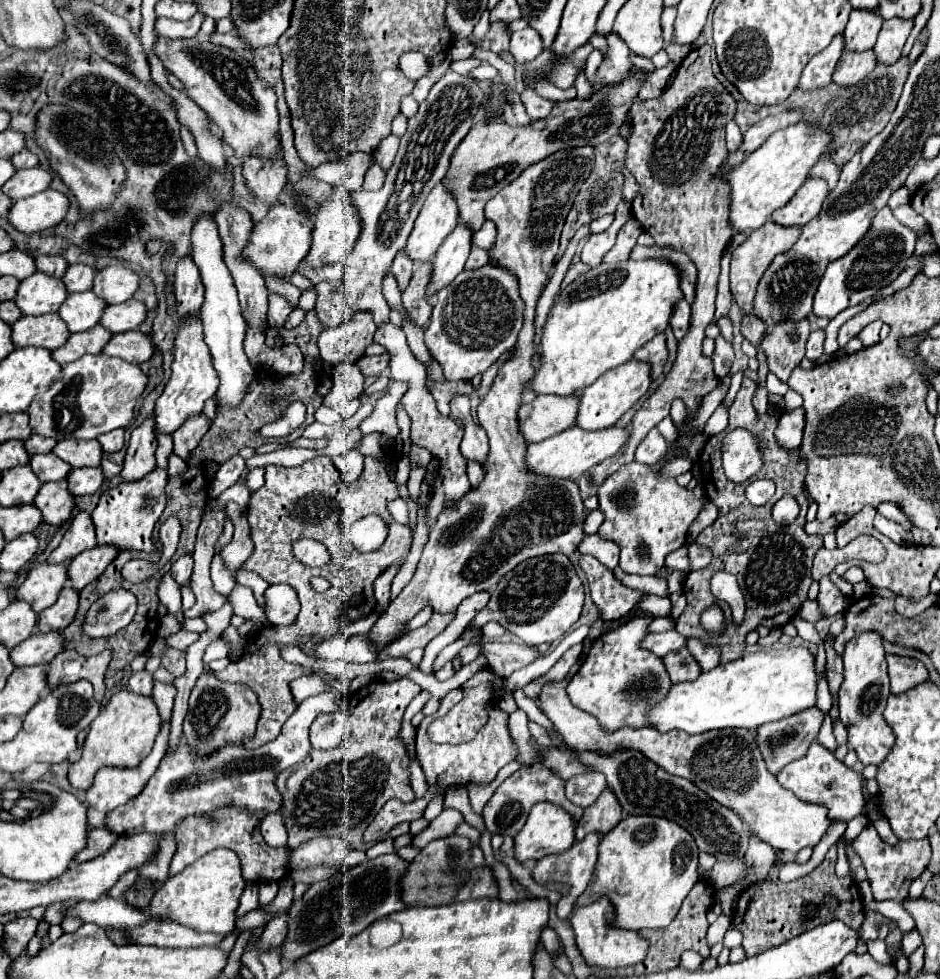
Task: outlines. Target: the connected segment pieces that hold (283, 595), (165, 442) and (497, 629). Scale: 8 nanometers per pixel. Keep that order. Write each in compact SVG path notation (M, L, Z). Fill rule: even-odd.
M271 585L265 591L265 615L273 625L289 627L295 623L299 613L299 599L291 585Z
M161 437L159 445L157 445L157 467L167 469L171 453L173 453L173 439L171 437Z
M491 621L491 623L487 623L487 625L483 627L483 637L489 639L489 641L491 641L491 639L499 639L503 633L505 633L505 629L503 629L497 621Z

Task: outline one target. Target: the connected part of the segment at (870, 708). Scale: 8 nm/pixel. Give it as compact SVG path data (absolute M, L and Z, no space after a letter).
M861 633L847 643L843 653L843 683L839 689L839 717L849 733L849 745L857 751L863 765L879 765L891 751L895 735L883 721L883 709L891 695L883 641L875 633Z

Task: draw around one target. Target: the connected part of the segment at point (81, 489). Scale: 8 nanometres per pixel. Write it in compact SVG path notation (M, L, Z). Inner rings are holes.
M83 467L73 469L69 473L69 487L73 495L91 495L101 489L103 485L103 471L101 467Z

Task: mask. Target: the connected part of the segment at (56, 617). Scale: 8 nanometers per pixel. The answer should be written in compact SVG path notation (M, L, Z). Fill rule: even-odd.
M65 585L61 589L59 599L55 601L55 605L51 605L49 609L45 609L39 615L37 631L39 633L49 633L49 631L65 629L73 621L77 607L79 607L79 593L75 593L75 589Z

